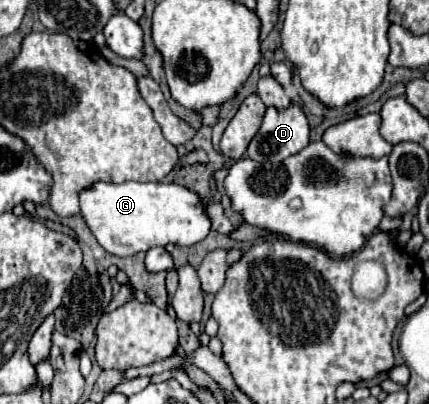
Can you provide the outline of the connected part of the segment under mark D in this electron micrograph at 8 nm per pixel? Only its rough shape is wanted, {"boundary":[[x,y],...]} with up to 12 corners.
{"boundary":[[269,107],[245,155],[281,163],[309,145],[303,109]]}

